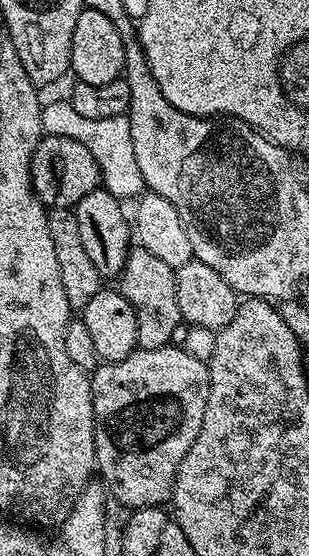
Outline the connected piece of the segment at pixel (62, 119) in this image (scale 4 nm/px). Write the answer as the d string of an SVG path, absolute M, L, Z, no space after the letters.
M69 100L62 102L47 101L42 108L42 133L52 136L68 136L72 140L80 140L92 156L96 156L96 164L102 173L101 185L108 193L119 200L137 199L143 193L144 183L140 168L136 164L136 152L132 150L130 139L130 120L126 114L108 116L108 120L88 120L88 116L80 116L76 108L72 108Z

